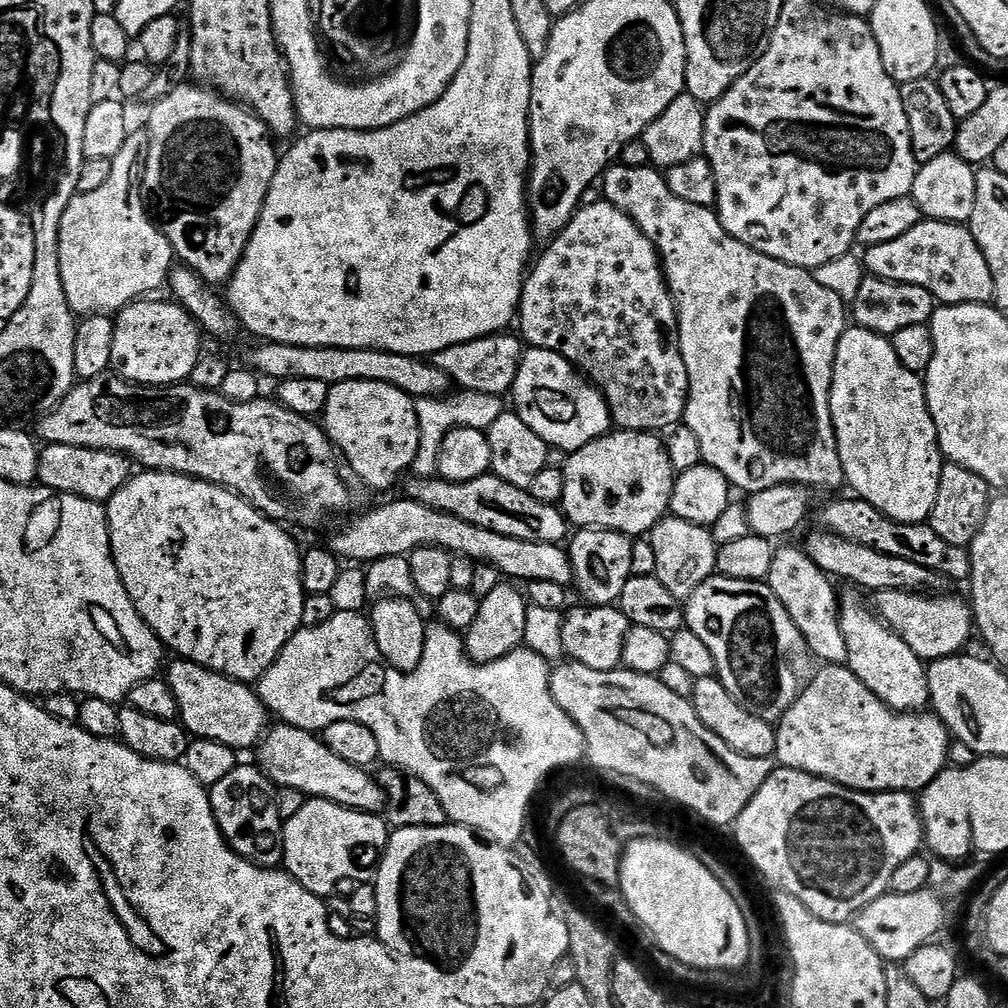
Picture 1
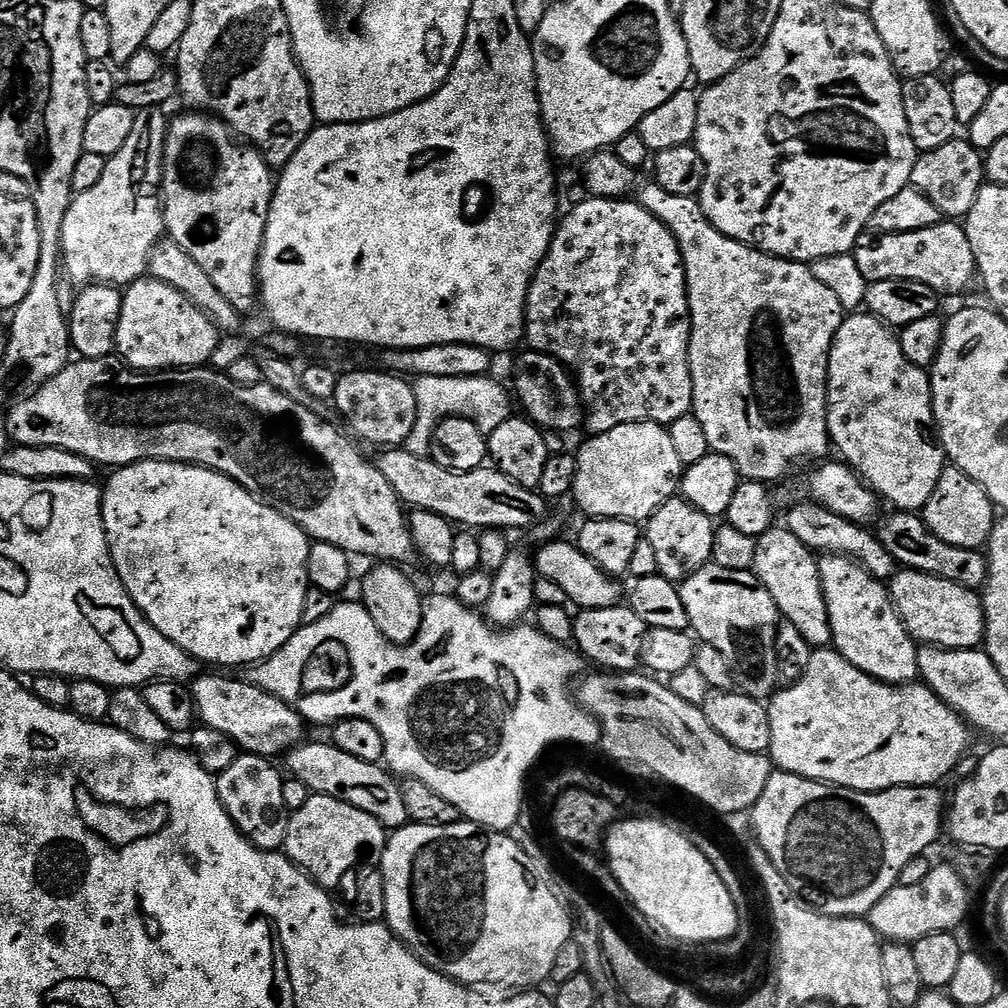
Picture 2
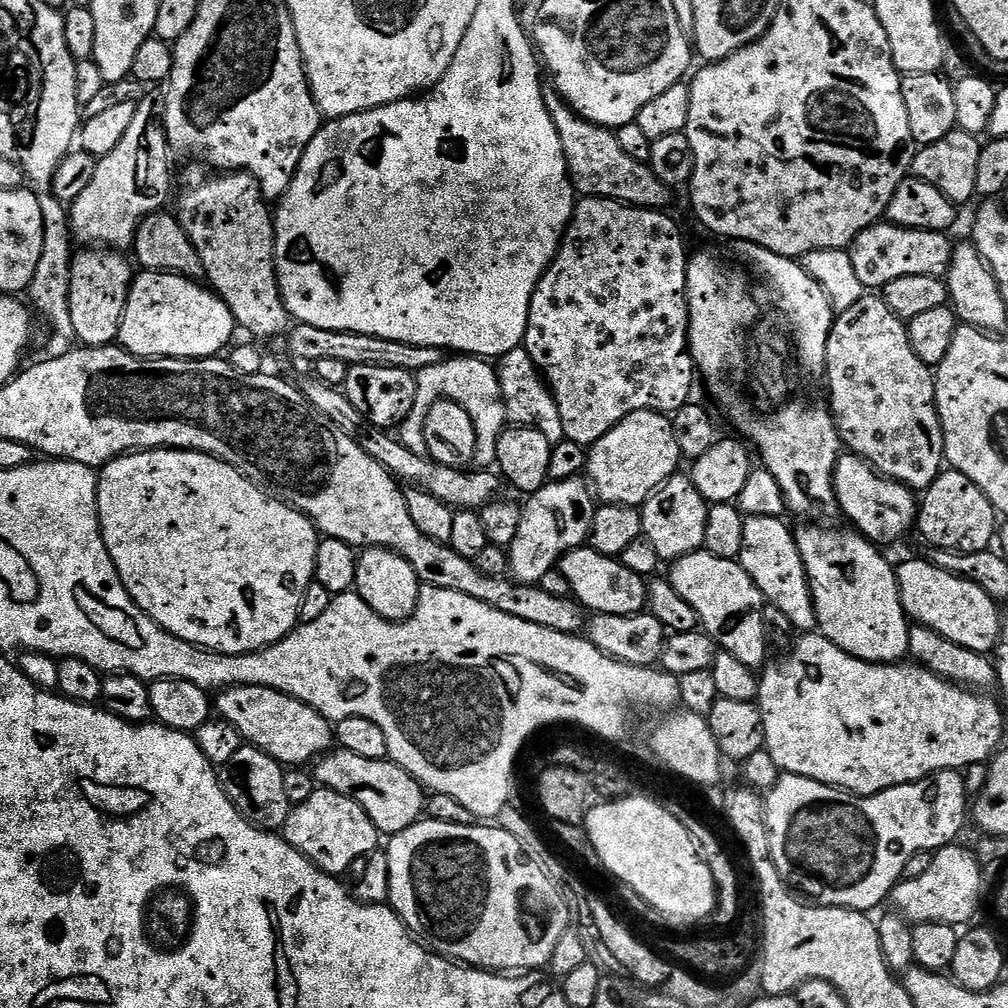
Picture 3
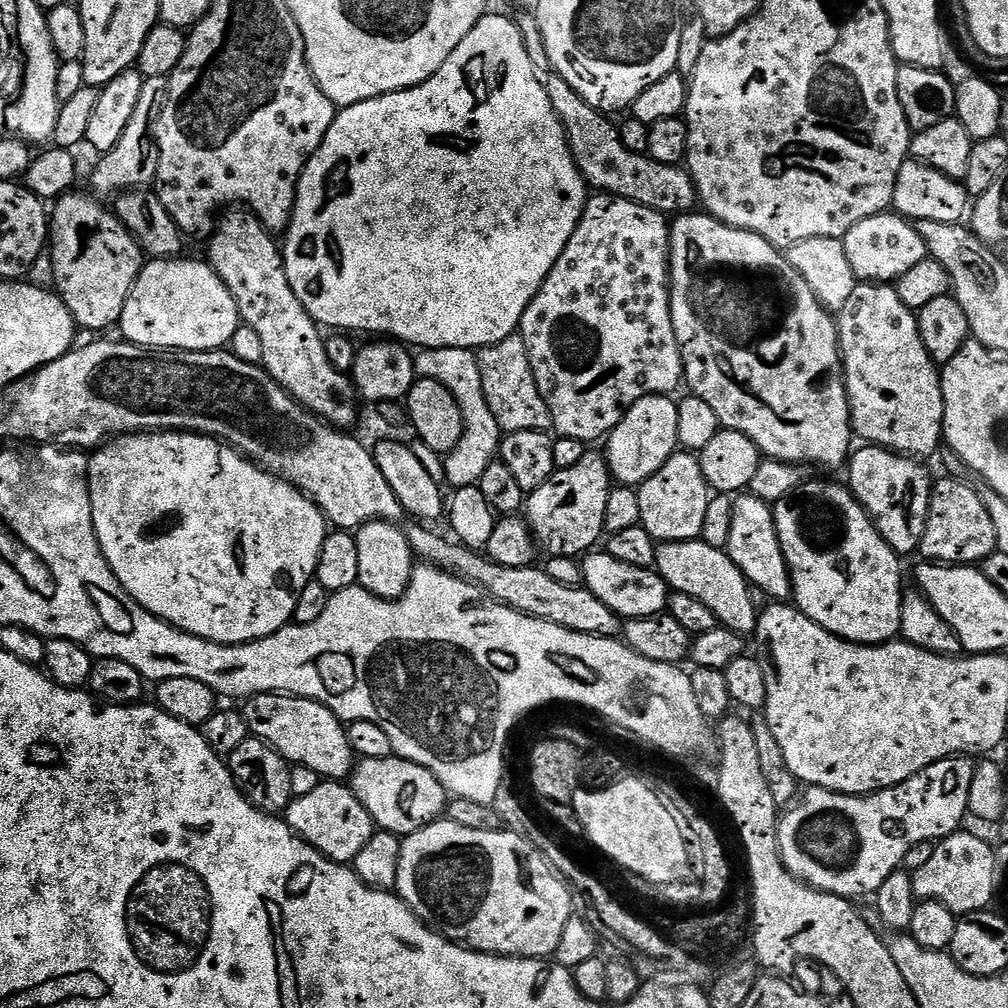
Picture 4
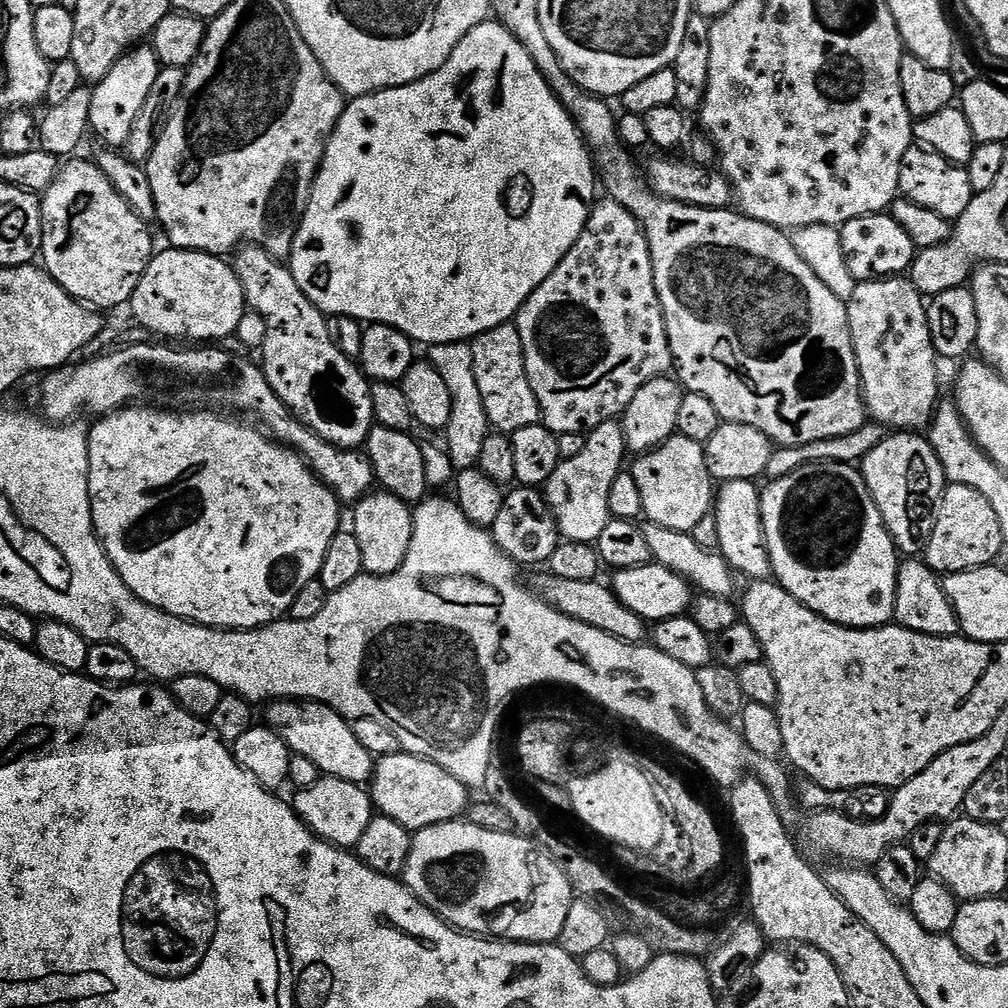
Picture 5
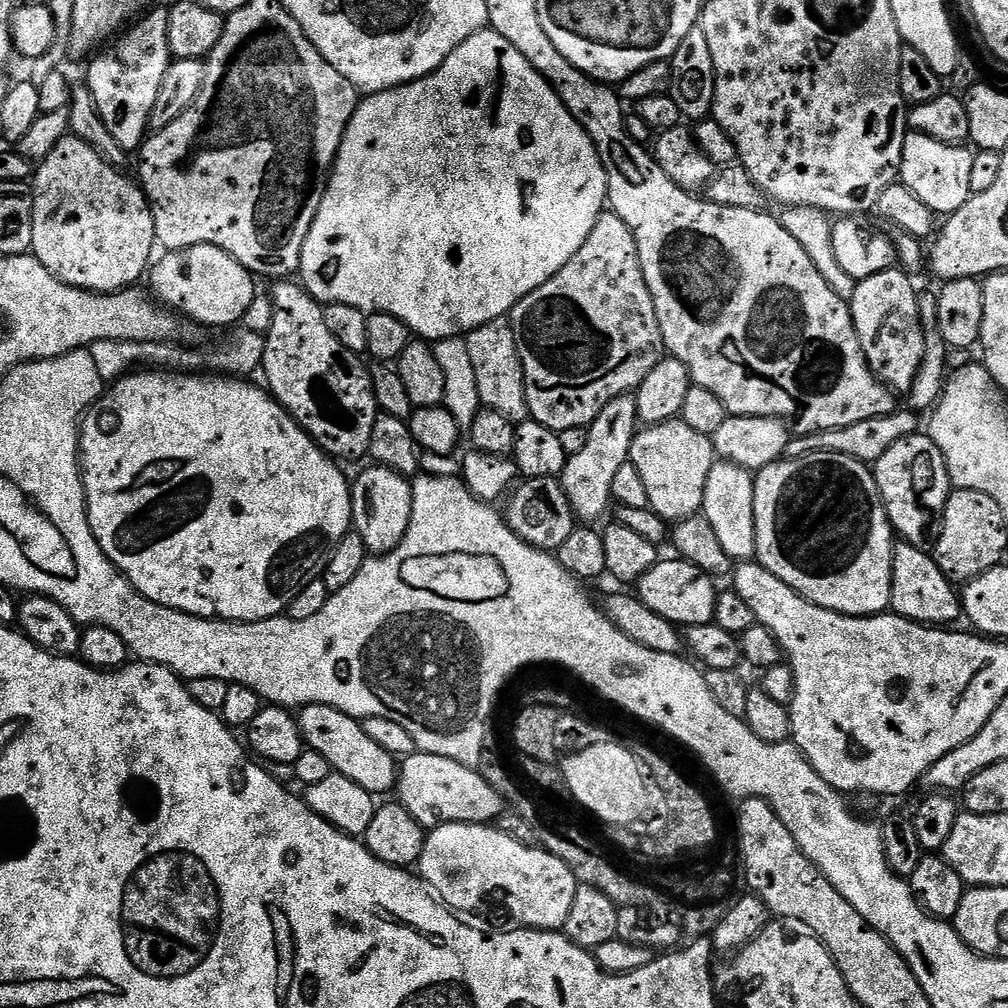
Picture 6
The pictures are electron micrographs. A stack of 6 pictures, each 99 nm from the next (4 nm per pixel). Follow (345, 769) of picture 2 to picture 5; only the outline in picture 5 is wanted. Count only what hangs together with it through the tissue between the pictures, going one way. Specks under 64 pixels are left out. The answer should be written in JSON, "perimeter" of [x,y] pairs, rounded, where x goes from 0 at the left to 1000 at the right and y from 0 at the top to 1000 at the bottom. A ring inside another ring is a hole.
{"perimeter":[[[400,744],[395,748],[376,751],[372,755],[367,775],[367,789],[372,805],[376,809],[391,812],[391,815],[403,819],[406,823],[426,821],[432,817],[441,817],[443,813],[457,813],[466,801],[466,793],[464,794],[466,784],[458,776],[454,776],[454,772],[450,772],[450,768],[446,768],[441,762],[423,752]]]}

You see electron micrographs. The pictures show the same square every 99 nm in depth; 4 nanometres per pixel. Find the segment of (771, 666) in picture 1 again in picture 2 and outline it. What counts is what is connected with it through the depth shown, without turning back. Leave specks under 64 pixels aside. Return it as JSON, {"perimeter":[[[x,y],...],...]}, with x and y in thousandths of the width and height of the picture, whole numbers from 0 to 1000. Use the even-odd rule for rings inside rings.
{"perimeter":[[[705,558],[681,572],[674,585],[686,626],[697,638],[708,641],[708,645],[716,645],[716,653],[724,657],[729,682],[744,692],[761,695],[775,678],[770,618],[775,618],[776,612],[768,601],[768,593],[764,593],[764,585],[745,565],[719,565]]]}

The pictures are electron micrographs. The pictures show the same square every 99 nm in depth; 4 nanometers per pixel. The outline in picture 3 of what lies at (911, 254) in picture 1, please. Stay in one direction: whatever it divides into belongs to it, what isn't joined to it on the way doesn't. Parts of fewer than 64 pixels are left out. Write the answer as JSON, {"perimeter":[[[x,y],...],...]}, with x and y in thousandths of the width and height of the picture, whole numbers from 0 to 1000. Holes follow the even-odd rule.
{"perimeter":[[[870,220],[864,226],[855,228],[855,232],[849,234],[849,239],[843,244],[845,251],[845,259],[847,260],[847,268],[851,272],[851,276],[855,280],[855,284],[859,288],[876,288],[883,280],[887,280],[887,276],[899,276],[900,274],[931,274],[939,275],[940,265],[944,262],[945,239],[940,239],[941,235],[935,230],[916,230],[915,228],[907,228],[906,226],[893,226],[890,222],[880,220]]]}

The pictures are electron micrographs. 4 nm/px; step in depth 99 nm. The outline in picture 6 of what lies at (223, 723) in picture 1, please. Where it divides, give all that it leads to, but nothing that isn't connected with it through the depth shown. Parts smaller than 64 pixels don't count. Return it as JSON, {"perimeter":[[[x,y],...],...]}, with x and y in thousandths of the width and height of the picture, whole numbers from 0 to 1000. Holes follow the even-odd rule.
{"perimeter":[[[303,698],[297,703],[296,713],[304,741],[319,748],[319,752],[327,756],[330,766],[347,772],[347,776],[355,776],[359,784],[374,792],[381,792],[384,786],[392,783],[395,773],[394,751],[389,750],[387,744],[379,744],[379,740],[374,740],[371,732],[363,729],[360,717],[354,711],[331,704],[331,700]]]}

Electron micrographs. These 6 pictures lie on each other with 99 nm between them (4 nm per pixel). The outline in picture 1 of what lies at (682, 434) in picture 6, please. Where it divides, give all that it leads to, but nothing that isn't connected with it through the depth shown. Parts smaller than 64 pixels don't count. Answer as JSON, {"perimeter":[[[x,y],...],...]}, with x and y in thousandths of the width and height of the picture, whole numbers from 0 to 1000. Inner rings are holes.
{"perimeter":[[[664,510],[647,523],[645,535],[649,542],[650,571],[661,585],[665,585],[665,589],[669,589],[669,593],[682,596],[683,591],[710,567],[712,541],[699,521],[681,518]]]}

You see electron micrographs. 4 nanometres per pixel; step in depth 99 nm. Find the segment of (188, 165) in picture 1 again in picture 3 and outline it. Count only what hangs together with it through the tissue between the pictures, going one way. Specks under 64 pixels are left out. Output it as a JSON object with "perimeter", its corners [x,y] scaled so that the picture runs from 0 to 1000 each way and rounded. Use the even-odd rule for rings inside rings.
{"perimeter":[[[248,171],[210,173],[207,179],[194,183],[179,198],[177,217],[199,257],[201,273],[215,294],[228,304],[235,322],[250,333],[278,333],[287,328],[288,314],[274,275],[274,224],[267,199],[263,198],[258,182]]]}

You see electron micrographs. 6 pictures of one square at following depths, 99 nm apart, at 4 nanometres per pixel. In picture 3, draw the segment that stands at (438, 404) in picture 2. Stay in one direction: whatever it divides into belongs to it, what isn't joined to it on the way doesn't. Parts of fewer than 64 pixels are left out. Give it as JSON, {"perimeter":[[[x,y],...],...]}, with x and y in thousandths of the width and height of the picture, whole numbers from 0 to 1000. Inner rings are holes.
{"perimeter":[[[448,351],[438,359],[435,359],[431,363],[423,363],[423,367],[412,370],[413,394],[407,411],[401,416],[400,428],[420,430],[423,411],[427,407],[427,403],[431,403],[431,399],[436,397],[454,399],[454,403],[458,403],[458,407],[462,407],[462,411],[466,411],[466,419],[470,419],[472,428],[471,459],[477,465],[487,465],[492,459],[494,435],[505,420],[503,413],[505,404],[499,397],[493,366],[484,361],[487,360],[475,353]]]}

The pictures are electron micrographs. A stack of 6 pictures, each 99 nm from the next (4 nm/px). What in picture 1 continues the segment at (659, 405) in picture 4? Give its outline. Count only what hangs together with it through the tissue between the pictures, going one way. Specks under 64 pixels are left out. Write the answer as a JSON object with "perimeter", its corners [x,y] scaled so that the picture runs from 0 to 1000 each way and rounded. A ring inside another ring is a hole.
{"perimeter":[[[604,428],[602,433],[587,437],[559,457],[562,482],[558,486],[556,500],[564,521],[572,525],[600,524],[606,528],[617,528],[628,534],[646,529],[647,523],[664,511],[663,499],[671,472],[665,462],[665,454],[659,445],[659,437],[646,429]]]}

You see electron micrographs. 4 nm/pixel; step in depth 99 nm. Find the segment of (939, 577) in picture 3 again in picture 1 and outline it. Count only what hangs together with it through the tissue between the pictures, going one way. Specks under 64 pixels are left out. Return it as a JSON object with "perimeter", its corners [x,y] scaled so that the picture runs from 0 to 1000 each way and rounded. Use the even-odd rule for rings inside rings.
{"perimeter":[[[879,585],[868,588],[867,607],[886,627],[890,627],[918,657],[933,655],[937,651],[946,651],[957,646],[960,634],[966,631],[964,604],[948,592],[948,589],[935,591],[912,591],[910,587]]]}

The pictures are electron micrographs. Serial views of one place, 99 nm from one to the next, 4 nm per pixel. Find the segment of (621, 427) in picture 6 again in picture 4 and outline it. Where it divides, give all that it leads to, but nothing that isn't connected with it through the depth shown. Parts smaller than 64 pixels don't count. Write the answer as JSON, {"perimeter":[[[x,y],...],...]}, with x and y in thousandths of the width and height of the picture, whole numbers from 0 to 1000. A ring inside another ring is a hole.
{"perimeter":[[[580,447],[578,454],[564,464],[558,464],[549,468],[534,486],[526,489],[522,496],[522,515],[528,524],[528,531],[532,533],[533,541],[541,544],[544,552],[569,552],[574,553],[584,546],[590,545],[591,540],[600,531],[601,494],[607,489],[609,477],[607,469],[603,466],[603,457],[600,449]]]}

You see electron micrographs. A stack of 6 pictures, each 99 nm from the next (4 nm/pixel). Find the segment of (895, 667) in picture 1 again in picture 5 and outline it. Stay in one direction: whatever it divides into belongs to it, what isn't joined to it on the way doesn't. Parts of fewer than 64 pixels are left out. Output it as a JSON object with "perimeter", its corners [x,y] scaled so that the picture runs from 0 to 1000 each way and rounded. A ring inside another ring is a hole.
{"perimeter":[[[805,460],[759,481],[754,490],[754,505],[770,578],[808,605],[808,609],[828,619],[873,623],[886,618],[891,566],[889,539],[875,518],[875,510],[852,463]]]}

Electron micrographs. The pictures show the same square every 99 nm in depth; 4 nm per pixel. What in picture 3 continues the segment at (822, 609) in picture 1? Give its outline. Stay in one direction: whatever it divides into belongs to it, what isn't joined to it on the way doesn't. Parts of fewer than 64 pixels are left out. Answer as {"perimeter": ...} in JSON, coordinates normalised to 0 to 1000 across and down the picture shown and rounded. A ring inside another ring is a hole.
{"perimeter":[[[744,512],[739,515],[736,526],[736,550],[732,559],[748,573],[759,596],[766,599],[791,623],[791,628],[801,629],[811,626],[810,606],[806,596],[804,577],[796,550],[792,550],[790,529],[778,521],[779,517],[772,512]]]}

